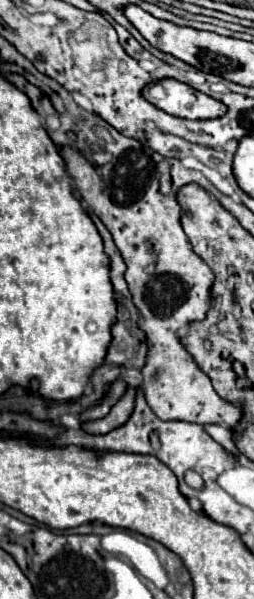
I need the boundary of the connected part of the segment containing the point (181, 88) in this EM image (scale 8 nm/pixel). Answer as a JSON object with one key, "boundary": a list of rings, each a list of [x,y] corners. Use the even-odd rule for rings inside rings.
{"boundary":[[[175,79],[155,81],[141,93],[157,109],[183,119],[215,119],[227,111],[225,105],[221,105],[217,99]]]}

